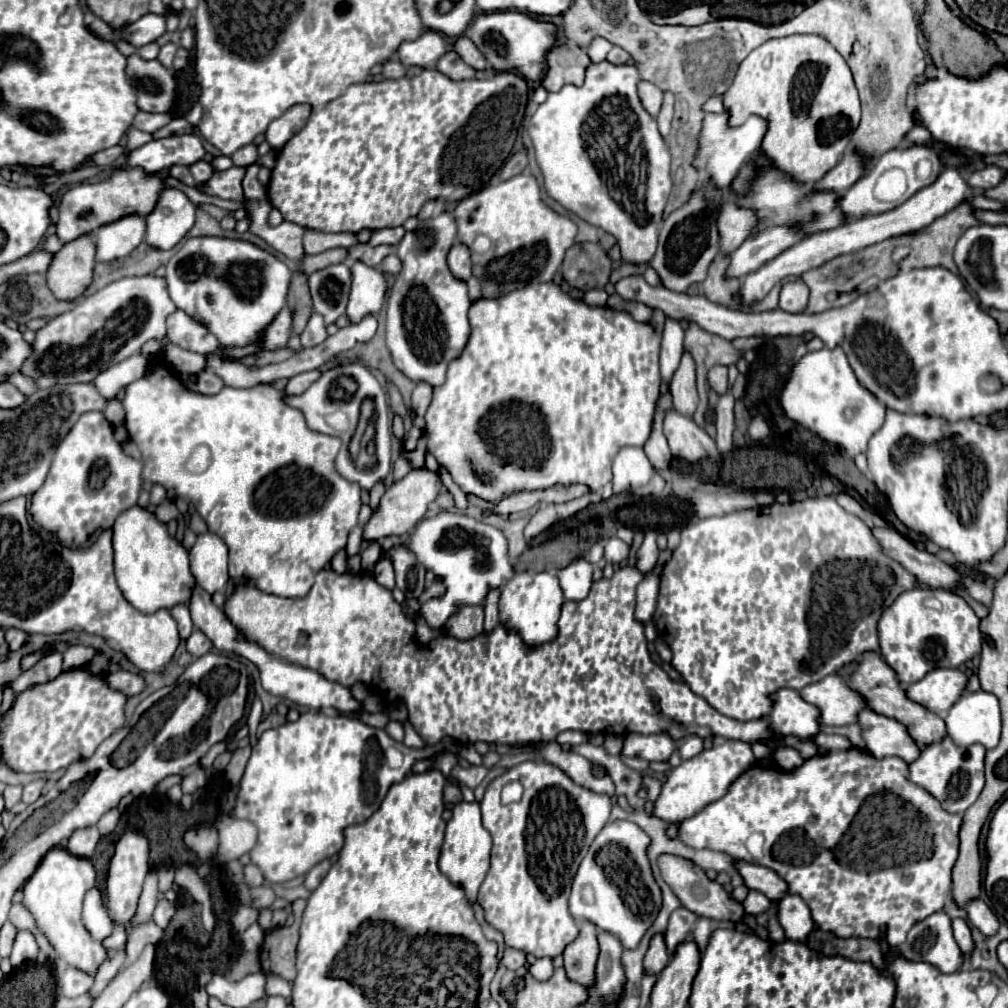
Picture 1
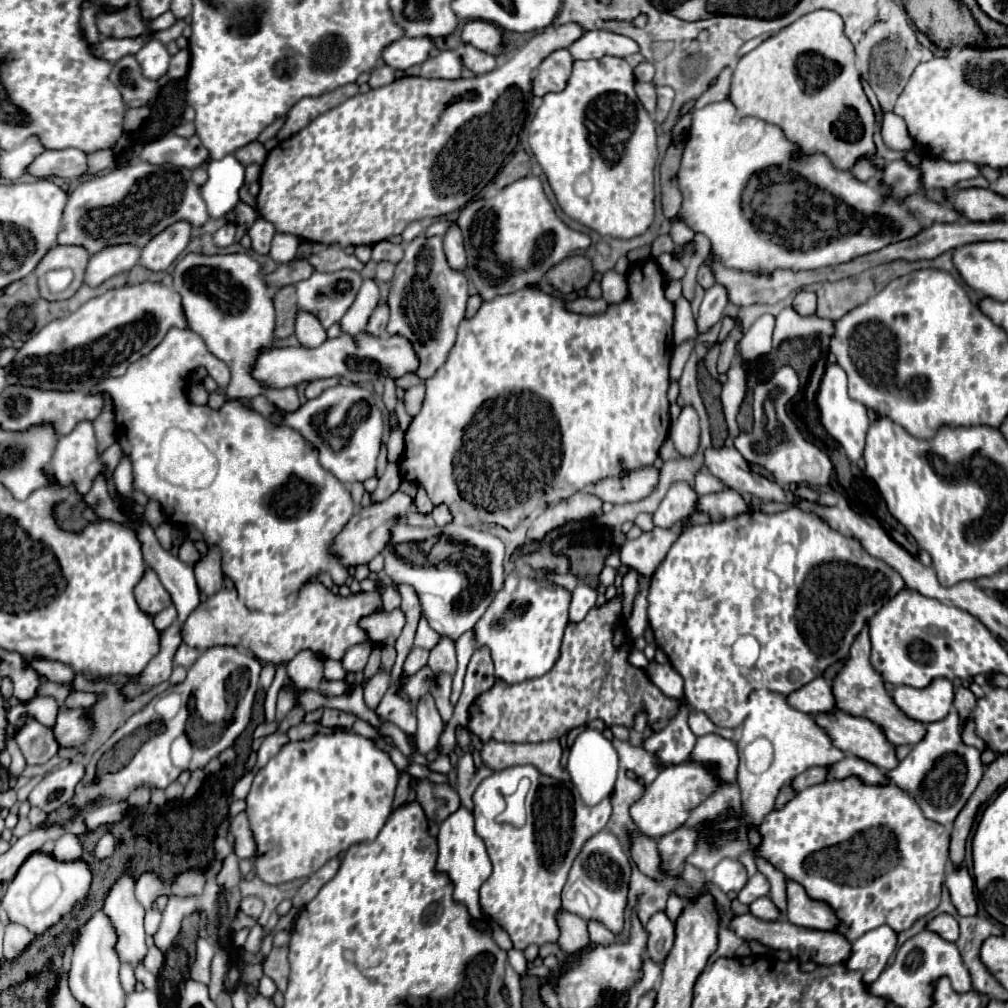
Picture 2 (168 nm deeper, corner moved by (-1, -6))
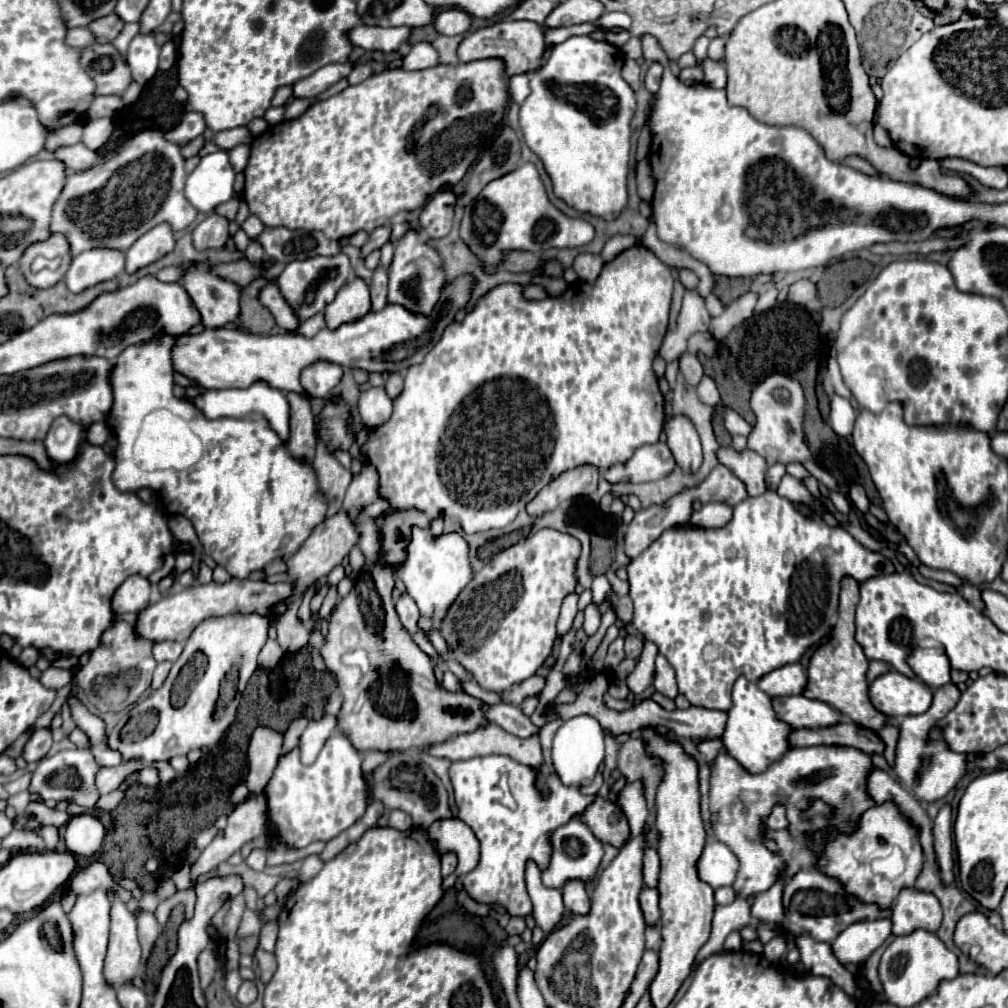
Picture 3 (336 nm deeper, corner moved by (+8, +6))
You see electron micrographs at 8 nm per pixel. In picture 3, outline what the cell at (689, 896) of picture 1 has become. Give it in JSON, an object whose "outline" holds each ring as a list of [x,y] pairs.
{"outline":[[[596,795],[594,801],[578,817],[602,843],[610,843],[620,849],[628,841],[630,829],[626,817],[622,815],[622,809],[616,803],[602,799],[600,795]]]}

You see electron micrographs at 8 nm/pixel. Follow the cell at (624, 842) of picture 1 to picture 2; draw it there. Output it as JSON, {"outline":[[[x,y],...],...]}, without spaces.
{"outline":[[[601,831],[585,843],[585,847],[581,849],[579,857],[573,863],[567,885],[561,893],[563,911],[579,915],[587,921],[599,921],[607,925],[611,933],[621,935],[625,927],[629,881],[631,881],[631,857],[627,849],[621,845],[617,835],[613,835],[611,831]]]}

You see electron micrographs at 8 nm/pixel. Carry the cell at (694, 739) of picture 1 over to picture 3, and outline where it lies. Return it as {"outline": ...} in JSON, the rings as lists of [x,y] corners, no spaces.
{"outline":[[[658,653],[656,657],[656,671],[654,671],[654,687],[658,693],[662,693],[668,699],[676,699],[678,695],[678,687],[676,687],[676,677],[674,677],[674,669],[668,663],[668,659],[664,655]]]}

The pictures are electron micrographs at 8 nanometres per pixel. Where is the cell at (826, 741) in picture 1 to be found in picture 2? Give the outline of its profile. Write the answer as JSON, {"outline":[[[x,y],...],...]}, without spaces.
{"outline":[[[953,707],[949,715],[941,721],[927,725],[927,735],[921,743],[917,743],[911,753],[899,763],[899,767],[889,771],[887,778],[897,787],[905,789],[915,797],[925,817],[937,821],[941,825],[951,825],[959,811],[969,801],[971,793],[977,789],[983,777],[981,751],[975,747],[967,747],[959,737],[959,713]]]}

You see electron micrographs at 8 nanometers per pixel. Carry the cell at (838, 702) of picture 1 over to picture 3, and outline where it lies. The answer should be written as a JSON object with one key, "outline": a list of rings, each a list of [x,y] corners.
{"outline":[[[790,663],[778,667],[766,677],[758,679],[758,687],[770,697],[784,697],[784,695],[800,695],[806,685],[806,671],[800,663]]]}

